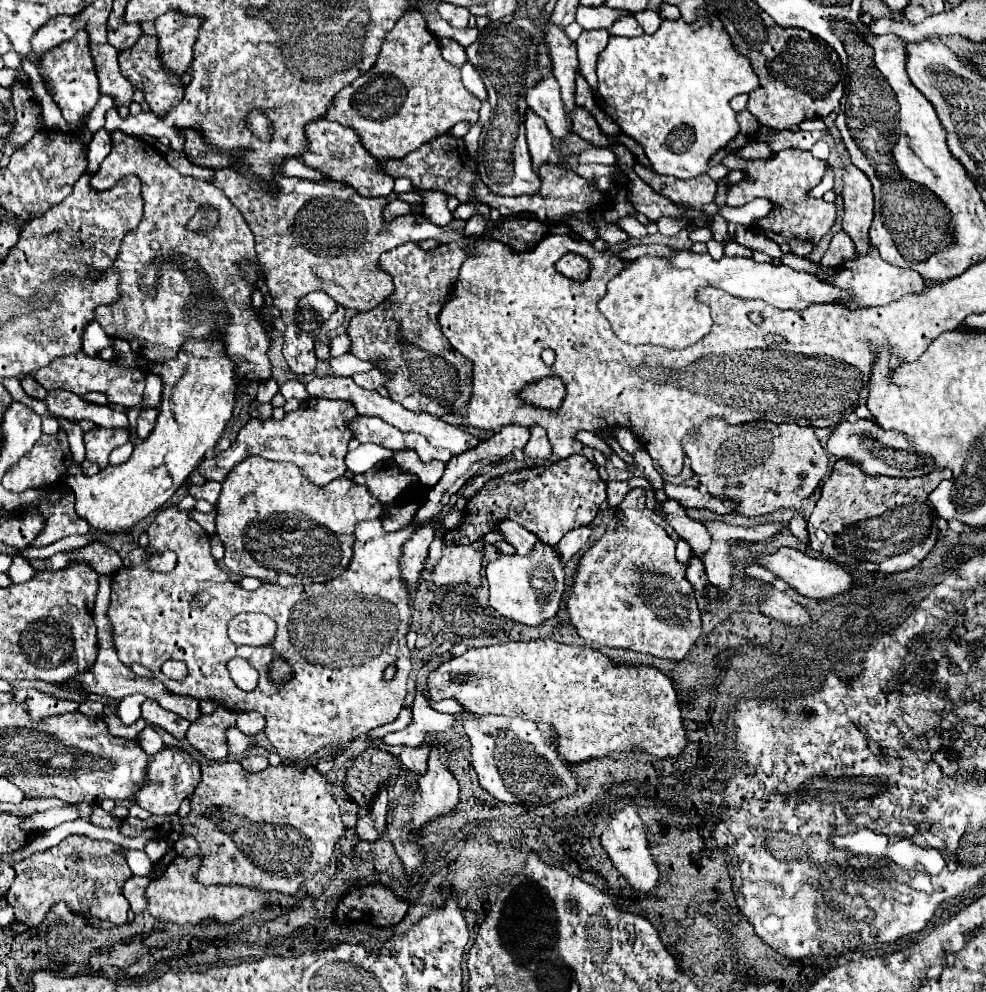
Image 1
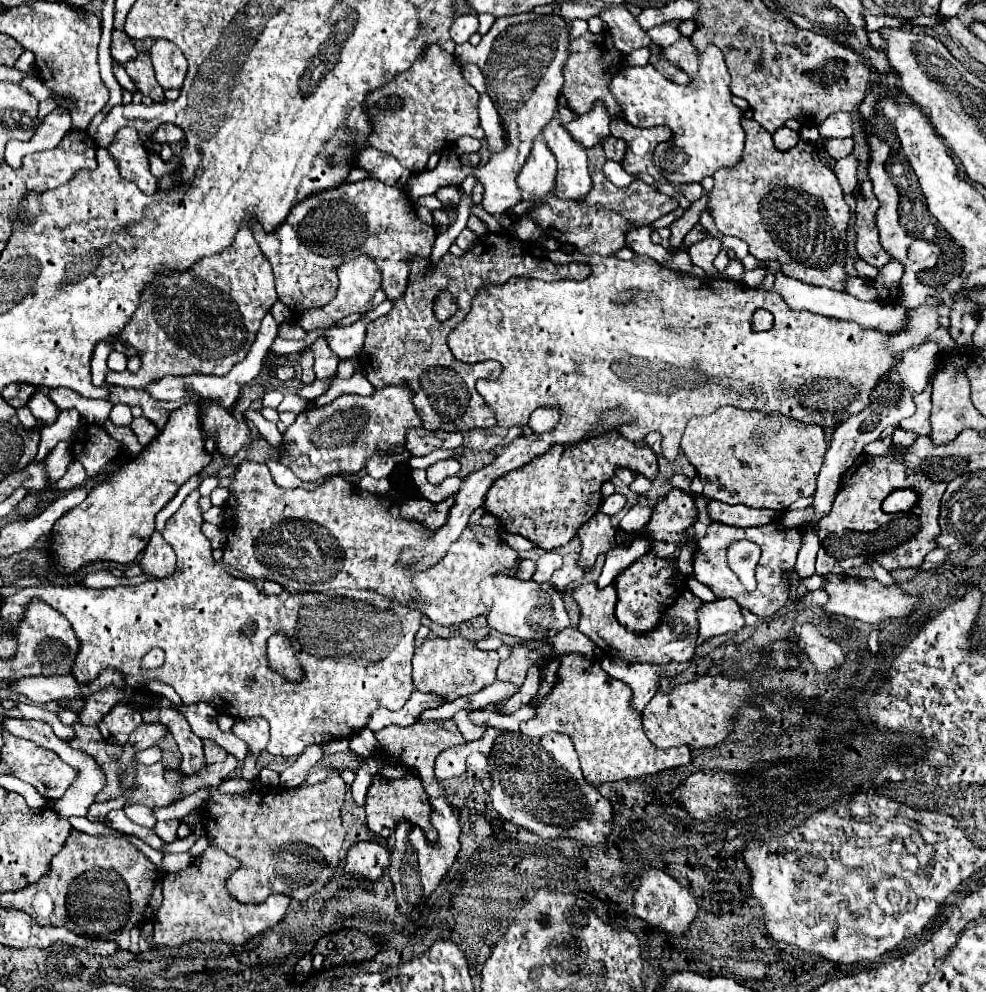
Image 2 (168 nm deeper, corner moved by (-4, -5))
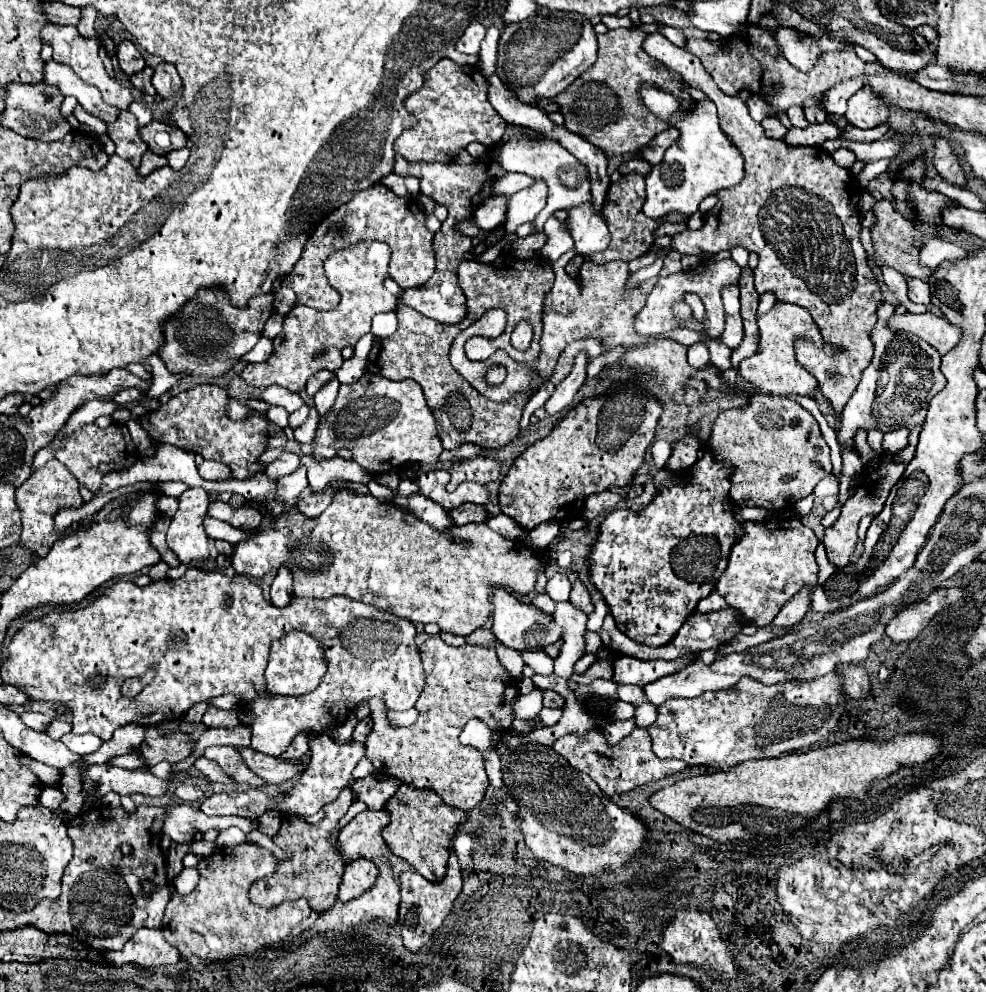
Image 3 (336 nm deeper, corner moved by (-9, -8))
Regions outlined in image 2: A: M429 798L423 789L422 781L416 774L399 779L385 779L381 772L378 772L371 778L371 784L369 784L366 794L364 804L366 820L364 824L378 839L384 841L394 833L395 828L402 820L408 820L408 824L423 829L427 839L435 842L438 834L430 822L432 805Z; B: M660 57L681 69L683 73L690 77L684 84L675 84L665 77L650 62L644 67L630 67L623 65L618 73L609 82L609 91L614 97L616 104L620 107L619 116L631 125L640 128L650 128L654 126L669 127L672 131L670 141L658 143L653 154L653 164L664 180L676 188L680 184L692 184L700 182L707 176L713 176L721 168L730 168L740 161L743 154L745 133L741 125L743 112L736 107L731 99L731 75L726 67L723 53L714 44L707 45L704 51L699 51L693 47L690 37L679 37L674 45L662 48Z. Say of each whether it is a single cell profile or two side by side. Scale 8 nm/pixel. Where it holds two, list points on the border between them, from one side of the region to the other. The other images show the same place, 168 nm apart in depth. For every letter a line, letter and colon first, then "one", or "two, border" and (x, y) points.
A: one
B: one

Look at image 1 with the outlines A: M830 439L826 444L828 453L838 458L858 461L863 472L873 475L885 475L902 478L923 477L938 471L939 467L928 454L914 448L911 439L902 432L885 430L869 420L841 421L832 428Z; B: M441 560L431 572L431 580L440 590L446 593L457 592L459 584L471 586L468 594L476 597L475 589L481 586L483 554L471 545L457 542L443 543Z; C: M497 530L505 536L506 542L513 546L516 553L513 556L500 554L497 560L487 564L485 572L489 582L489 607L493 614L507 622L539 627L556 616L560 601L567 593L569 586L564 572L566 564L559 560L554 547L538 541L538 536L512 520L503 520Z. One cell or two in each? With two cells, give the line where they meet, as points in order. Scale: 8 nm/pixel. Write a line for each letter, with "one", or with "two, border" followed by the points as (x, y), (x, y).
A: one
B: one
C: two, border (538, 541), (528, 554), (520, 555), (516, 553)

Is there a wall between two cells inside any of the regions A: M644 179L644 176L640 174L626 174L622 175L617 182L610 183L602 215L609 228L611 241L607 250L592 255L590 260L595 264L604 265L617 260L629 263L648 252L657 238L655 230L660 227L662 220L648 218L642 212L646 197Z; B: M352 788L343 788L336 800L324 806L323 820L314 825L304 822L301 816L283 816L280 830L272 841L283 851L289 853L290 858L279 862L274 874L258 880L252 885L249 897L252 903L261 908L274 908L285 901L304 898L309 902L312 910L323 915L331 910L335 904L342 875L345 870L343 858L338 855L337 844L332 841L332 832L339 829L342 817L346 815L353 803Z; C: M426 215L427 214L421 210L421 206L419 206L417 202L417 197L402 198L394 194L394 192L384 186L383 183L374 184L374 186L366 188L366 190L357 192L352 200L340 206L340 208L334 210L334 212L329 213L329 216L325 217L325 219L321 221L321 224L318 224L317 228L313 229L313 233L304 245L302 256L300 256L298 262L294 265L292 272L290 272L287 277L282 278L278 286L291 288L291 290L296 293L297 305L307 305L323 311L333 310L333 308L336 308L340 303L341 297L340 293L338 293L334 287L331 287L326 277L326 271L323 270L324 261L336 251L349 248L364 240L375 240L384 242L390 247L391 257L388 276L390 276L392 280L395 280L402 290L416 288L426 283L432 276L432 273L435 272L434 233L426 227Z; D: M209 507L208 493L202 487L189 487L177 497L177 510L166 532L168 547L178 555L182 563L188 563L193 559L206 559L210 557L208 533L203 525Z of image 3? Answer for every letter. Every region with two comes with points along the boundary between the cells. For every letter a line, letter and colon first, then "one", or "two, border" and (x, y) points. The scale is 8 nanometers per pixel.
A: one
B: one
C: one
D: one

